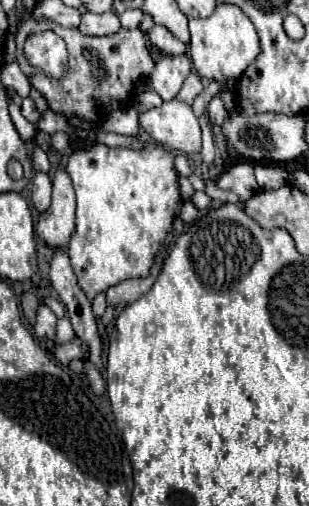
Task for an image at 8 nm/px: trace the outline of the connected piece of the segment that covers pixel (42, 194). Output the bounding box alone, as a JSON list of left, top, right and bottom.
[31,172,51,212]

